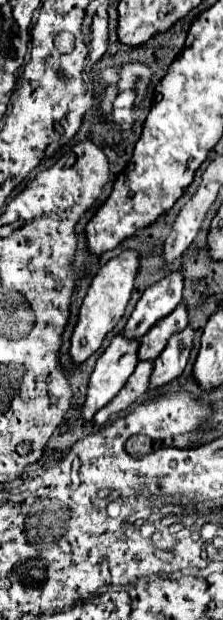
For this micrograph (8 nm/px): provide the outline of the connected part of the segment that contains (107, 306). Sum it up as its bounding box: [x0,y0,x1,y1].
[70,249,140,363]

